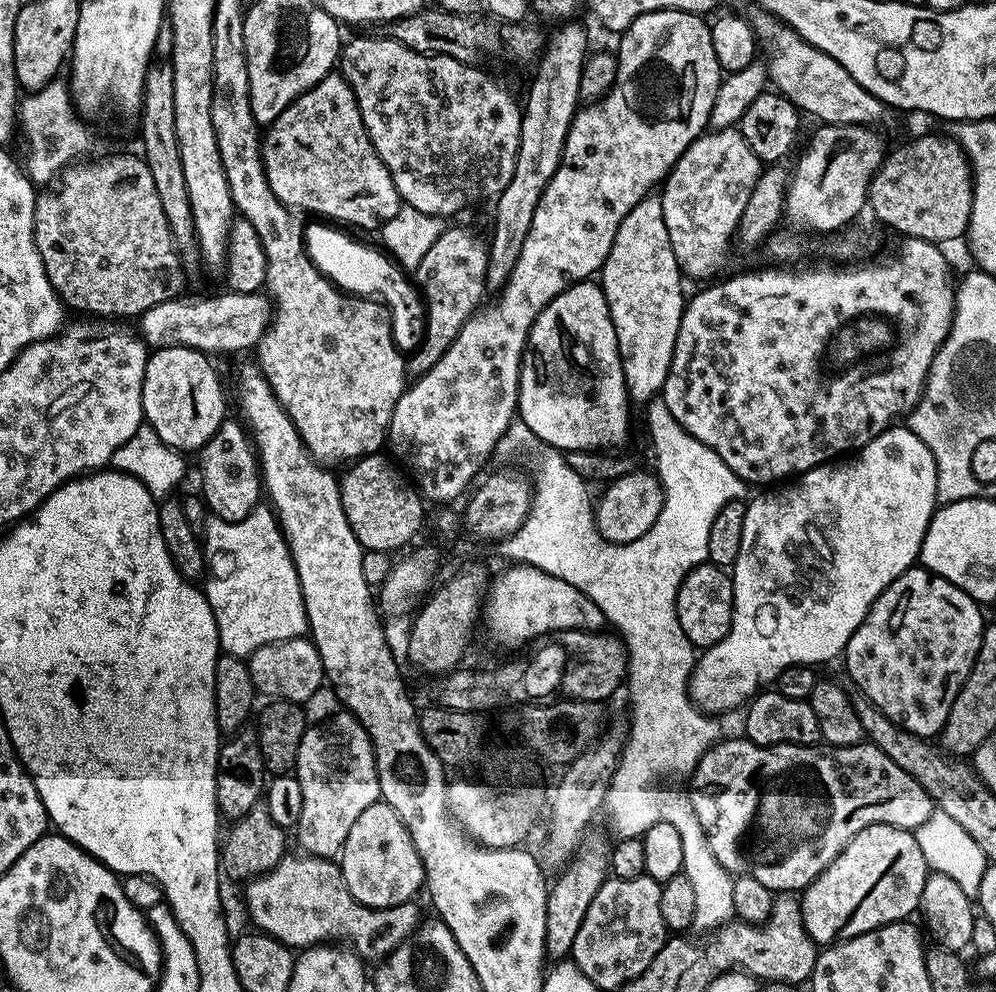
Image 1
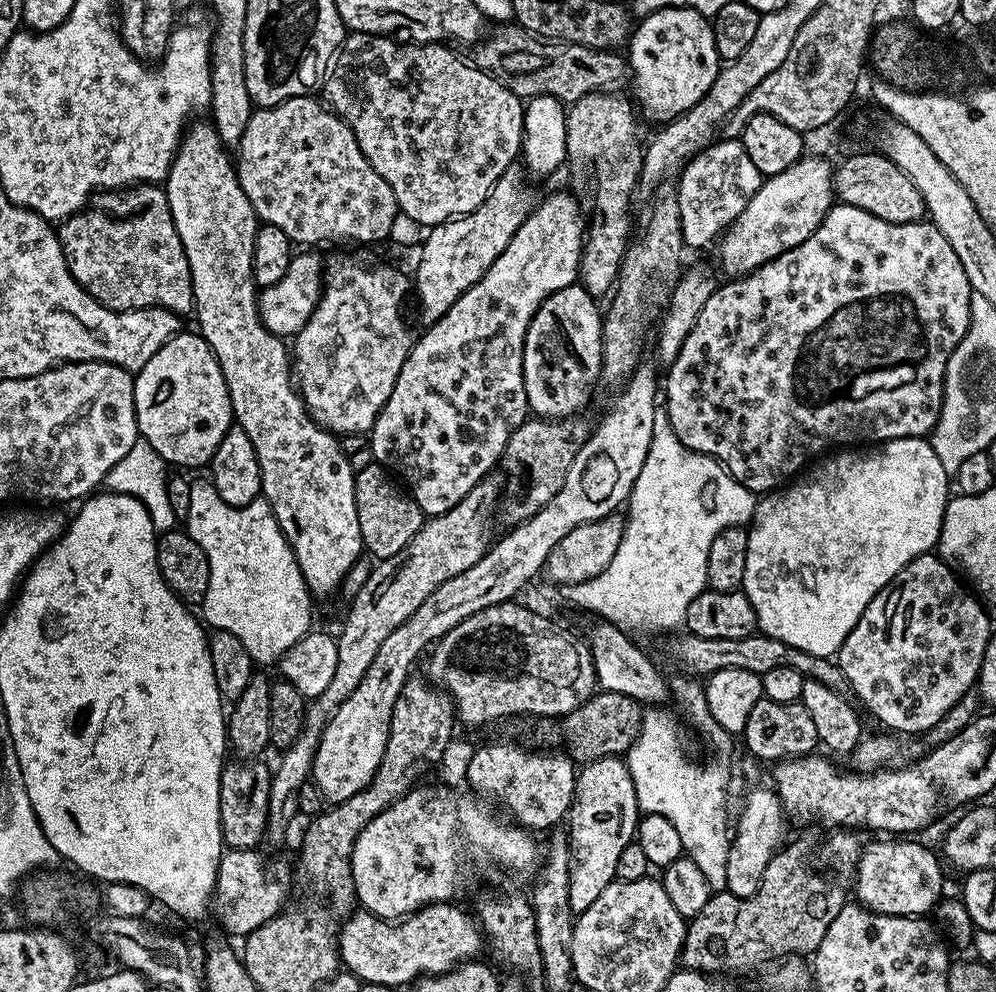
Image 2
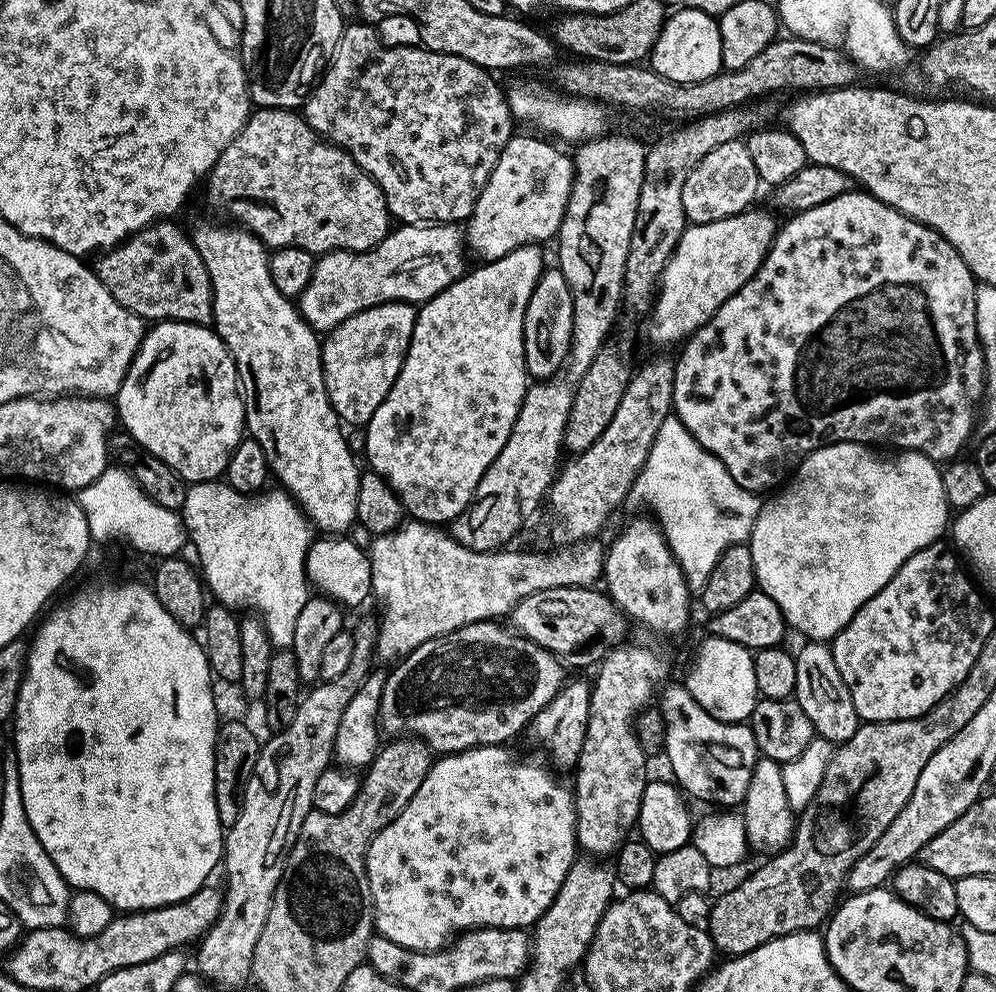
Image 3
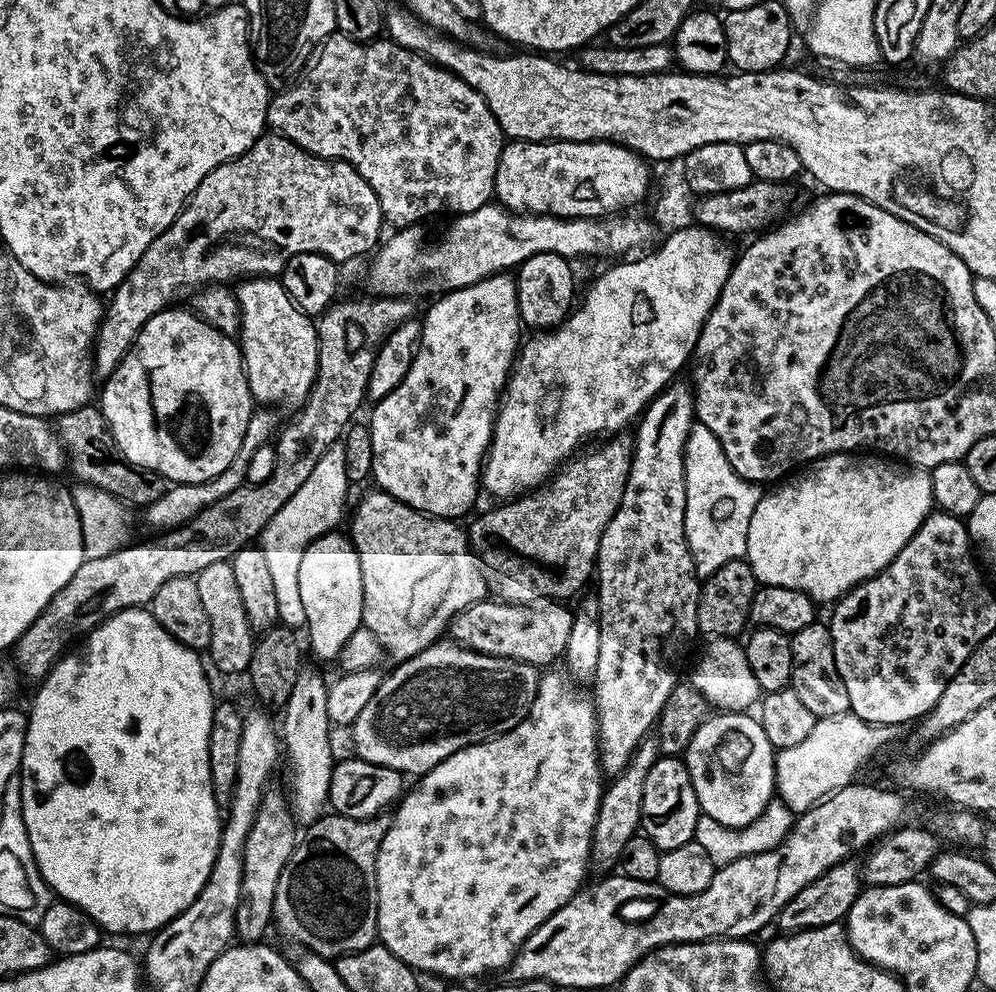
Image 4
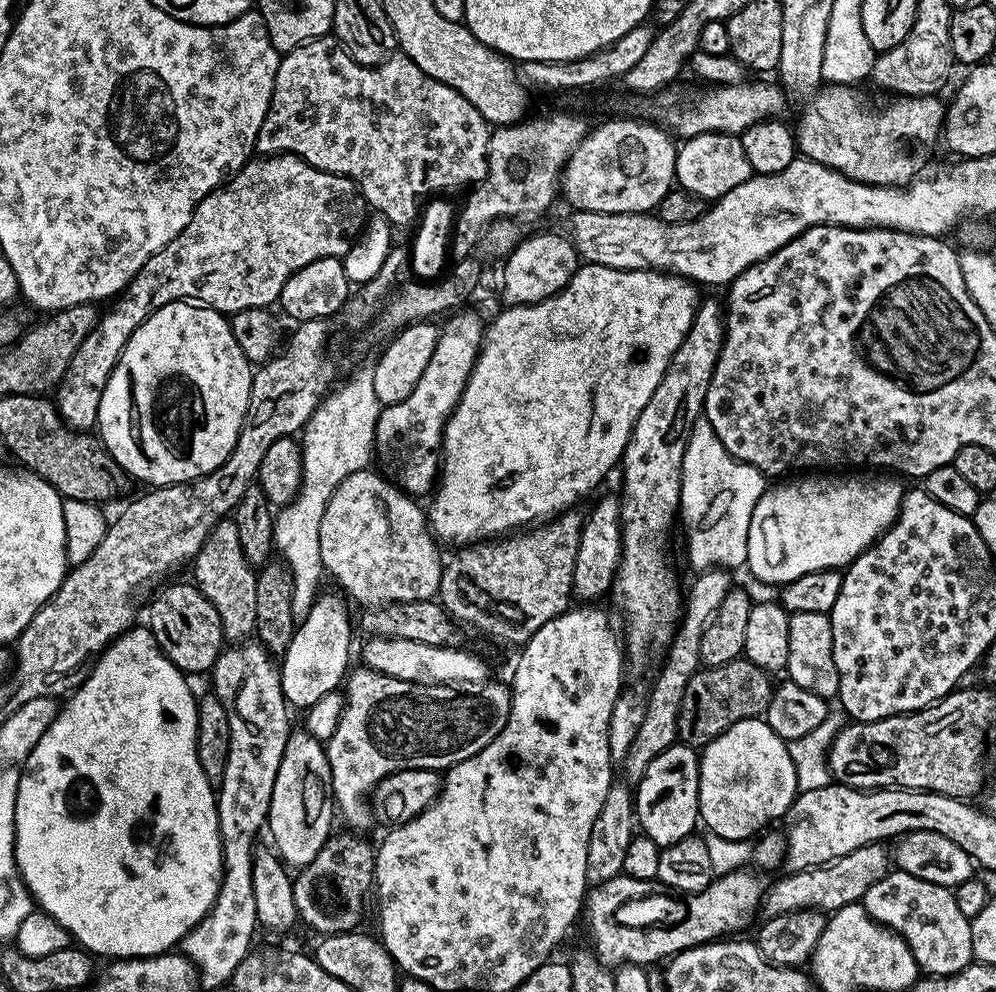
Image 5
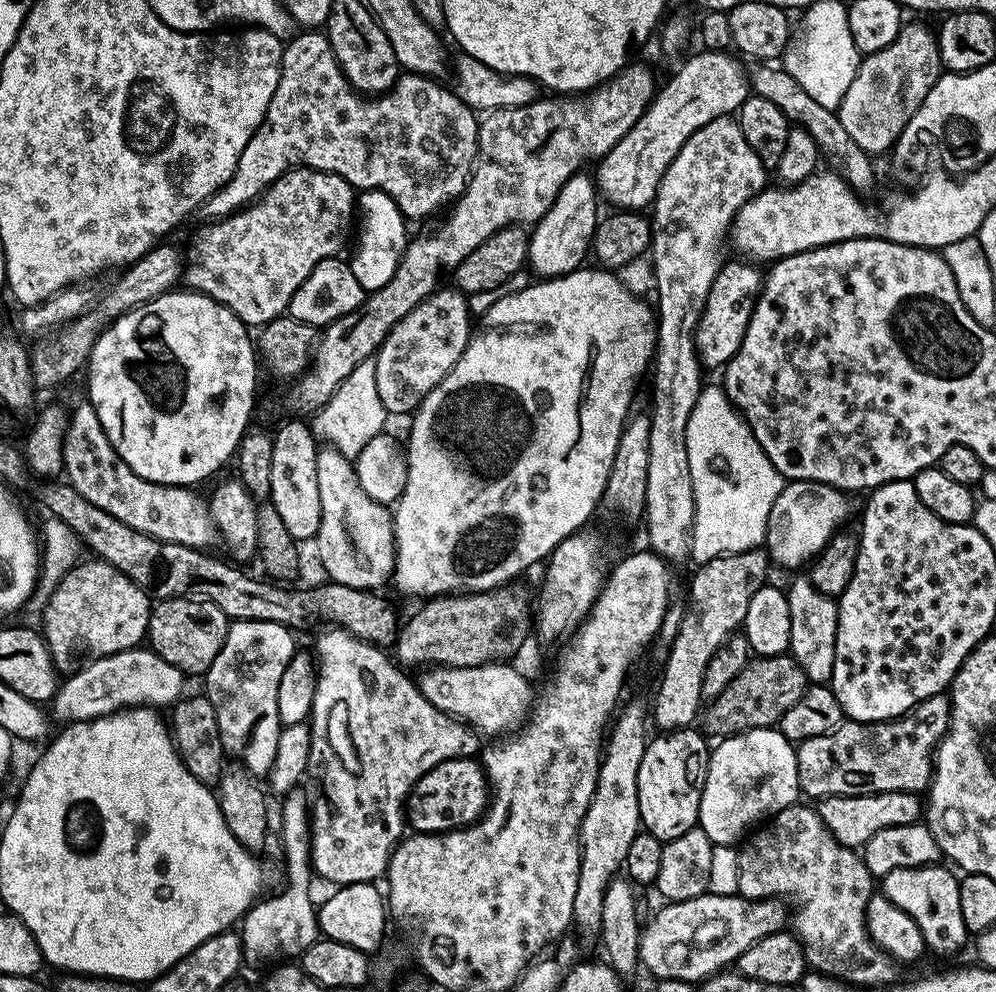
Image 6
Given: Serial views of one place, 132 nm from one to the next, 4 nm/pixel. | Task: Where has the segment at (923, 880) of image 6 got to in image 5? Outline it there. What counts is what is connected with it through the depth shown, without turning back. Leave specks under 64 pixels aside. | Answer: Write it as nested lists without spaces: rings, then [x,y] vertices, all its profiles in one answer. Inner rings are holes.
[[[892,870],[881,880],[874,882],[870,890],[866,890],[862,903],[870,918],[874,918],[883,928],[897,932],[906,942],[906,946],[910,946],[921,973],[928,976],[953,976],[973,963],[972,921],[966,918],[966,914],[962,914],[962,910],[958,910],[953,889],[934,886],[934,882],[922,882],[922,878],[914,878],[914,874]]]

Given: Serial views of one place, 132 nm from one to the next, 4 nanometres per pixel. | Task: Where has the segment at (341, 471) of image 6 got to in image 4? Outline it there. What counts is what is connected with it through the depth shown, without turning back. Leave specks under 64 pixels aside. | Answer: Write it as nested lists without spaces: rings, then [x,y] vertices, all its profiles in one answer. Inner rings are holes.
[[[373,490],[368,492],[356,504],[356,509],[351,509],[350,520],[352,516],[352,532],[350,531],[350,539],[357,551],[359,565],[362,568],[362,620],[363,627],[372,631],[378,638],[381,649],[385,653],[388,652],[393,656],[393,661],[409,660],[411,656],[417,656],[422,650],[426,650],[431,644],[437,643],[447,633],[449,624],[452,623],[454,617],[462,610],[466,610],[466,606],[470,606],[474,602],[485,599],[489,595],[490,589],[486,579],[485,569],[482,567],[477,555],[472,550],[471,544],[468,542],[468,533],[463,527],[459,528],[459,523],[452,520],[441,520],[434,516],[425,516],[423,512],[414,510],[410,506],[406,506],[402,502],[398,502],[389,494]]]

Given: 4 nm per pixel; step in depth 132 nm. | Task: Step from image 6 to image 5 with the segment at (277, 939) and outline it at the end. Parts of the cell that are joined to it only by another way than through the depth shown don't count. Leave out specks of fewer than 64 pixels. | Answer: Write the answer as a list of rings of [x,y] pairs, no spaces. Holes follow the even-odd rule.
[[[293,729],[279,763],[266,825],[280,858],[292,868],[312,862],[332,834],[333,818],[336,818],[336,803],[332,795],[332,768],[327,749],[323,741],[314,738],[307,729]]]

